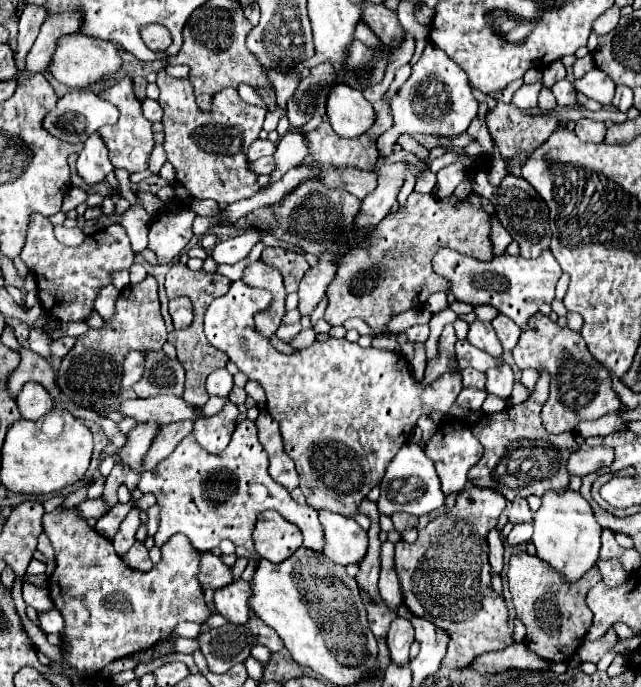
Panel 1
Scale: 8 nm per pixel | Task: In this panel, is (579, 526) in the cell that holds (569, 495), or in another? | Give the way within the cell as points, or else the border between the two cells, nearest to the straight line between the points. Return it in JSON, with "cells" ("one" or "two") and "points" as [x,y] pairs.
{"cells":"one","points":[[573,517]]}

